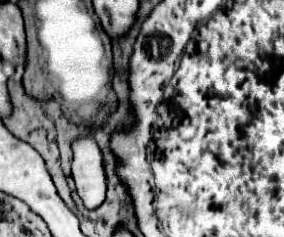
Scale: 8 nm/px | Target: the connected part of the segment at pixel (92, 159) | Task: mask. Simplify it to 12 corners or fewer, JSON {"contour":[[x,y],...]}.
{"contour":[[93,136],[71,142],[71,176],[83,204],[105,200],[103,156]]}

